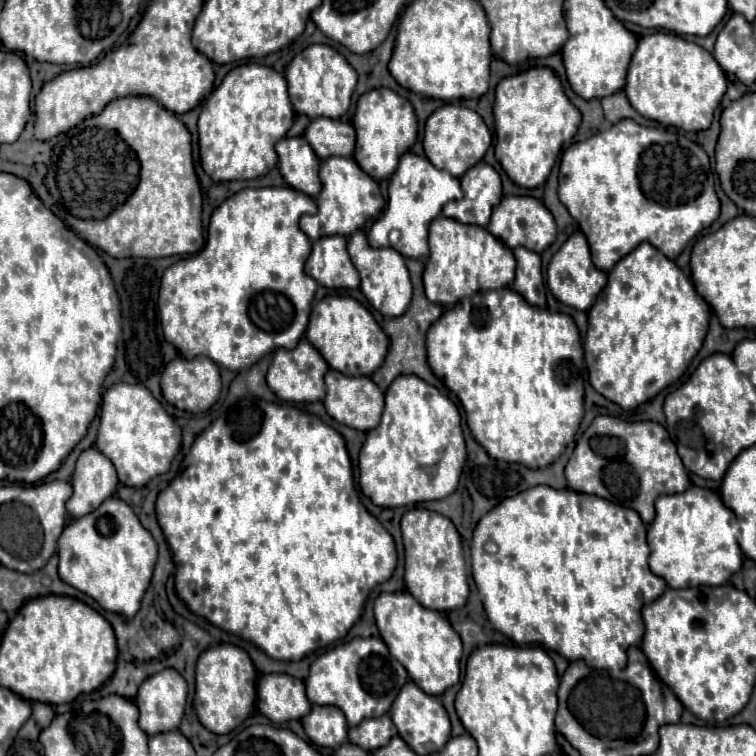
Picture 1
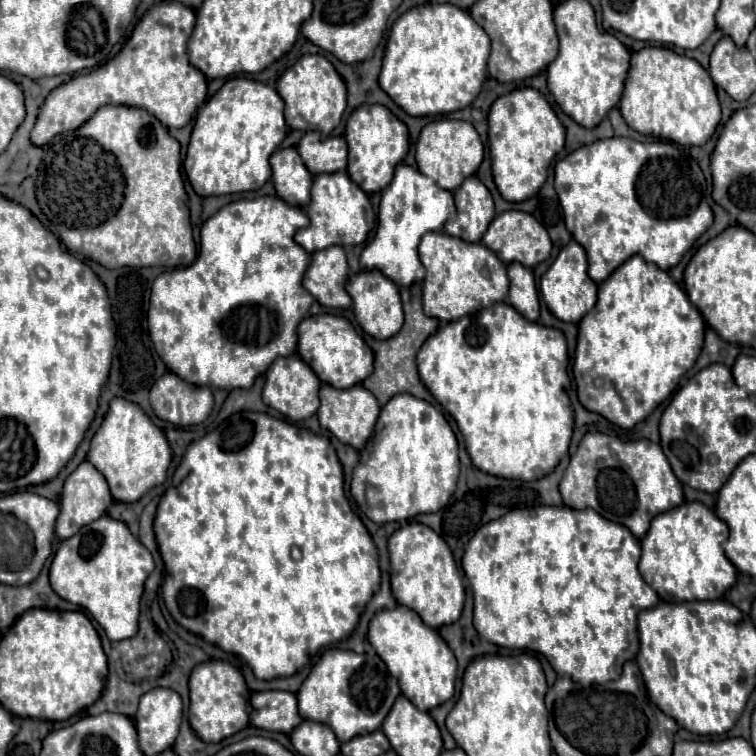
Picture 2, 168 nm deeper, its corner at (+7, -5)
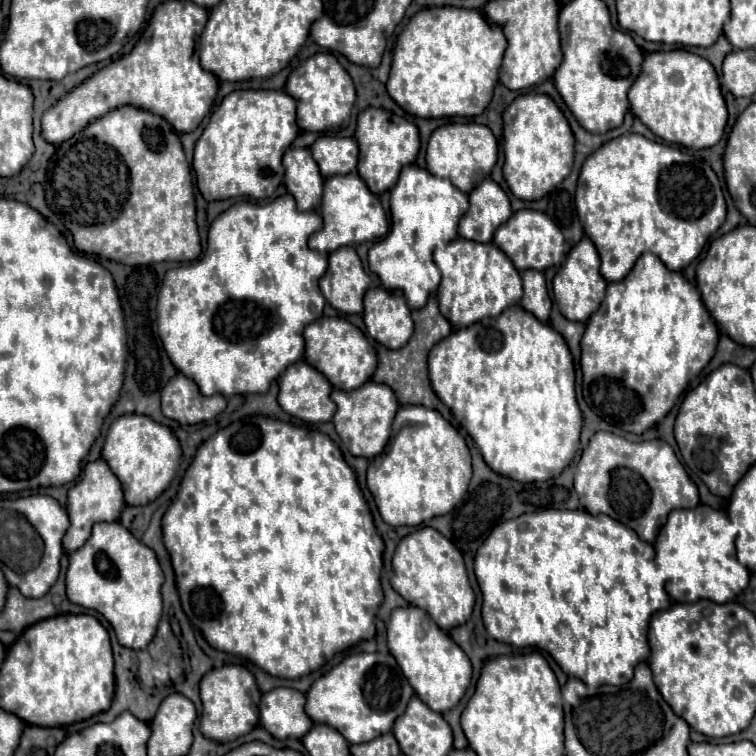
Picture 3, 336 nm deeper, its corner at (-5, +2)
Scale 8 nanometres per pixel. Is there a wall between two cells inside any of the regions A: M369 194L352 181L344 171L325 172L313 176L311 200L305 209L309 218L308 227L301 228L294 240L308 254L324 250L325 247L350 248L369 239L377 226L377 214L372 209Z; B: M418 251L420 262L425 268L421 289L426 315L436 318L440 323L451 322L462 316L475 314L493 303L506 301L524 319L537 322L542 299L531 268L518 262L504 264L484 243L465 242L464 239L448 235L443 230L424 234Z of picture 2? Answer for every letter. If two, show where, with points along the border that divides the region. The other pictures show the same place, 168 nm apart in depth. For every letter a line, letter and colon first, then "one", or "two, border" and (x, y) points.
A: one
B: two, border (507, 264), (508, 291), (506, 300)

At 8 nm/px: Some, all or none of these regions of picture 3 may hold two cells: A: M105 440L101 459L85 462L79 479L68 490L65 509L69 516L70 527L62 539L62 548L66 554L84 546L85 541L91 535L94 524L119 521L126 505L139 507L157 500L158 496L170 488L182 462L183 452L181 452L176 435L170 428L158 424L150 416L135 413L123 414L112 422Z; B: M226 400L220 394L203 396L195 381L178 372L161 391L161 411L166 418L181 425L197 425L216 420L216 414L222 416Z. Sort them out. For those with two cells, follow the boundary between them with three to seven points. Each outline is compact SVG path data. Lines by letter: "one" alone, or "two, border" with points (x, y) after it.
A: two, border (101, 459), (116, 476), (124, 501), (127, 504)
B: one

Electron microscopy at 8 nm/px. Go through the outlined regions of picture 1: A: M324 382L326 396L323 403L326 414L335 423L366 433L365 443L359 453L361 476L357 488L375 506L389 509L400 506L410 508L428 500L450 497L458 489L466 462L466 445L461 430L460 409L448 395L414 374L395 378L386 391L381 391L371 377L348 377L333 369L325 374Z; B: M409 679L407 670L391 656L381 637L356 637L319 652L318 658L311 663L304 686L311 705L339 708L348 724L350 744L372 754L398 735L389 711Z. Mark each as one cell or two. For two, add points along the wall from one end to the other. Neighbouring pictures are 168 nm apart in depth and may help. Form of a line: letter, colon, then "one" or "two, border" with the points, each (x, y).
A: two, border (384, 391), (383, 408), (379, 422), (376, 426), (365, 432)
B: two, border (388, 713), (382, 713), (377, 717), (364, 718), (358, 724), (348, 727)

